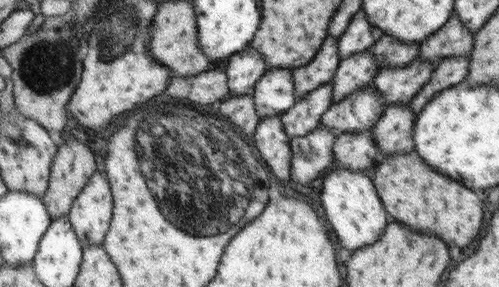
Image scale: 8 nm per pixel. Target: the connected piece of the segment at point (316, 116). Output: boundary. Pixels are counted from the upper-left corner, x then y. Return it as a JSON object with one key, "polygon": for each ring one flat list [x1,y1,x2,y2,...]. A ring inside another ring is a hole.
{"polygon":[[331,83,317,86,296,99,292,108,280,114,283,129,290,140,314,130,319,125,324,111,332,103,332,93]]}

